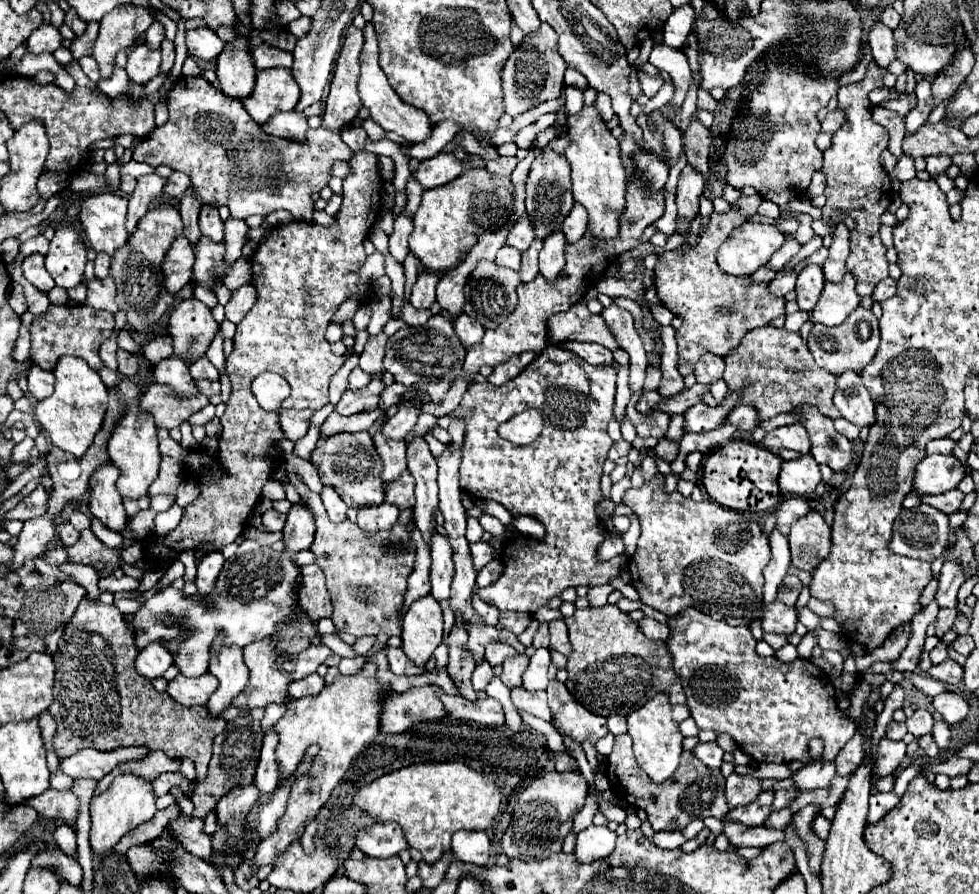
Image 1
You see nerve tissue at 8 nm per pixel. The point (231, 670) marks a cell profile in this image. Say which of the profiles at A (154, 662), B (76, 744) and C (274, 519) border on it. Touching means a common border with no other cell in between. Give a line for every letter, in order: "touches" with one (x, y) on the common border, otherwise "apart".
A: apart
B: touches (210, 716)
C: apart

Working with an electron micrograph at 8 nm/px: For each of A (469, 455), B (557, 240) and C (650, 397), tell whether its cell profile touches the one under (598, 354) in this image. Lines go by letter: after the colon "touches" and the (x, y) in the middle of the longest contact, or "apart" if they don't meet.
A: touches (586, 360)
B: apart
C: apart

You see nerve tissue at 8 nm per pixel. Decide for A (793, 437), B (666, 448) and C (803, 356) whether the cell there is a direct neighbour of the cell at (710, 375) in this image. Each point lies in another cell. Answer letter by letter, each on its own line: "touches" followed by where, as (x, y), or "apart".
A: apart
B: apart
C: touches (724, 367)

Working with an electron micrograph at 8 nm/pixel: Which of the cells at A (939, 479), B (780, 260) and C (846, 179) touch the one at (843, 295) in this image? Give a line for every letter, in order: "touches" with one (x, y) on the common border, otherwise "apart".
A: apart
B: apart
C: touches (855, 283)

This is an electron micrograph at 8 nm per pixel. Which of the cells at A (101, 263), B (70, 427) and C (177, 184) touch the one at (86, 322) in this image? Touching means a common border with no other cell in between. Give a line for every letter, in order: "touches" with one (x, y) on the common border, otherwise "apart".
A: apart
B: touches (78, 357)
C: apart

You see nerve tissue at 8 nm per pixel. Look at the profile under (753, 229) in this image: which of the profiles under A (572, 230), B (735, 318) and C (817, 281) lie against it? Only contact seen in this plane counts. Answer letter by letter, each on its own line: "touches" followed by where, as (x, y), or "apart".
A: apart
B: touches (717, 255)
C: apart

